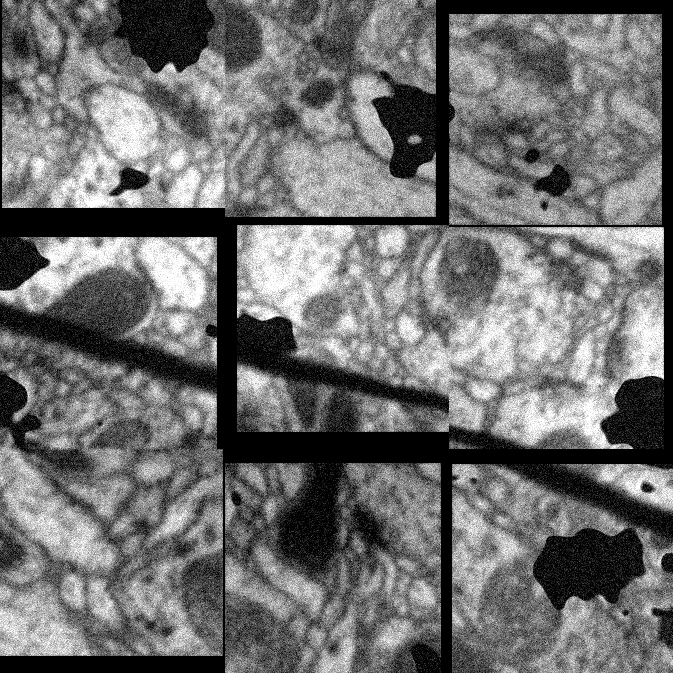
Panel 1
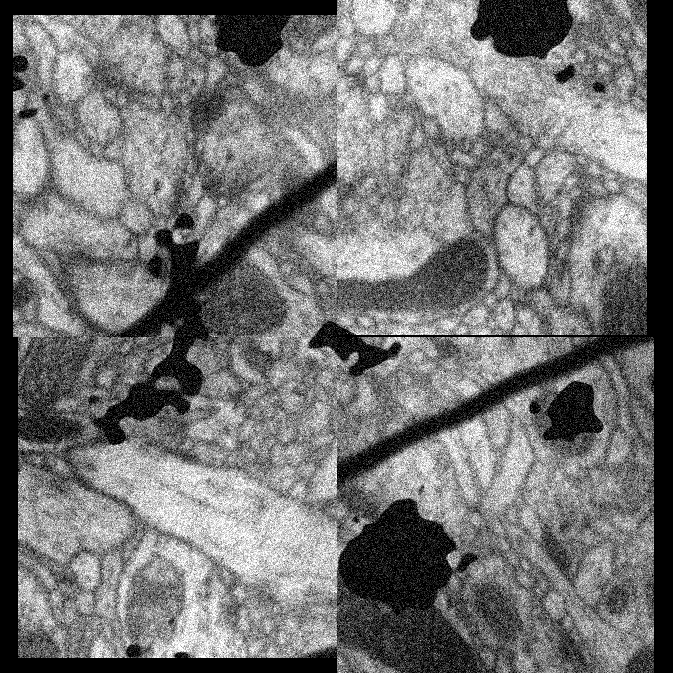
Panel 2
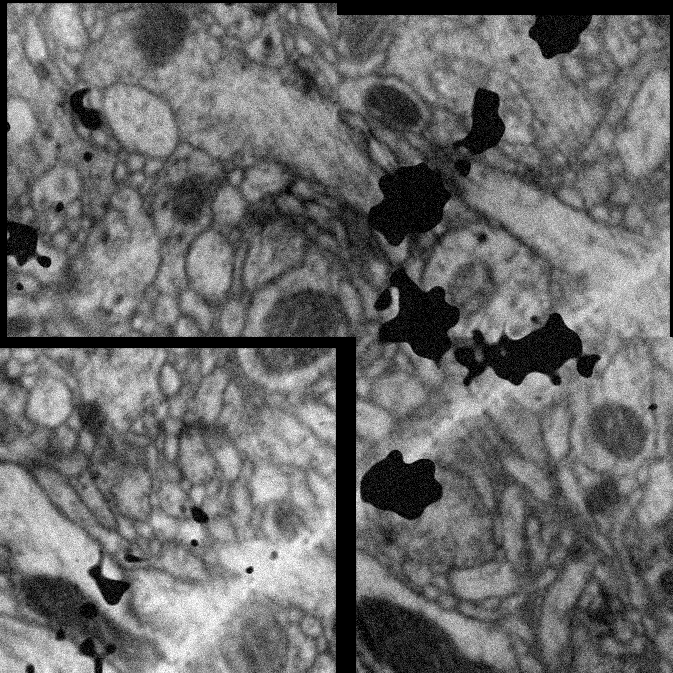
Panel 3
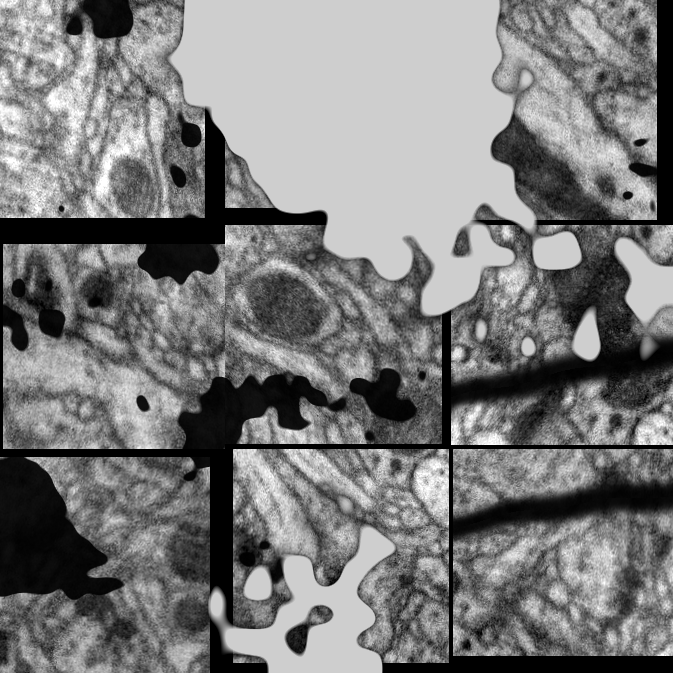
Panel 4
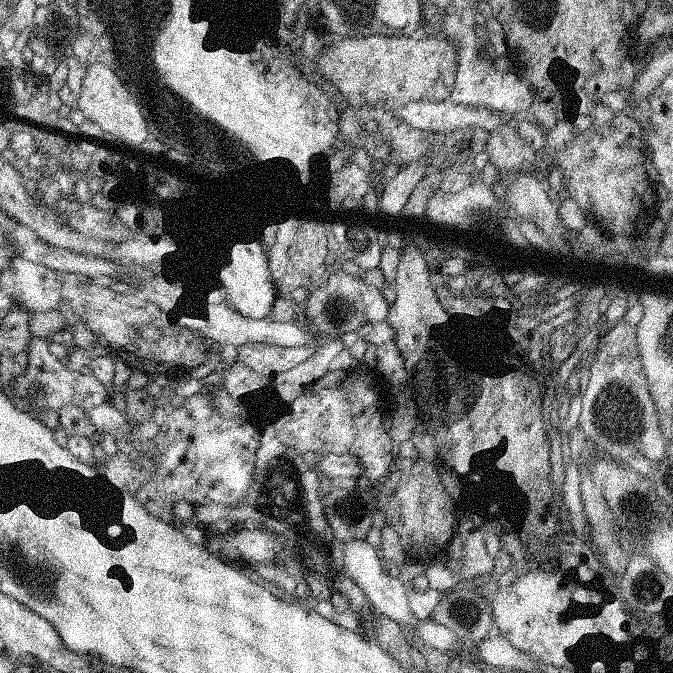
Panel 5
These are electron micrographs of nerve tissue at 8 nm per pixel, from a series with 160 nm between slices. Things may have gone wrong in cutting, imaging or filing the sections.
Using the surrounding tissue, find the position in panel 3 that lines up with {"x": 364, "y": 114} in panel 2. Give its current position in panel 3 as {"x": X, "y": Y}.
{"x": 72, "y": 139}

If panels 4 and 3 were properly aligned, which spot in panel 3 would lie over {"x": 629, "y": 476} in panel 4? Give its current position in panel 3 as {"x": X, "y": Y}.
{"x": 600, "y": 56}

